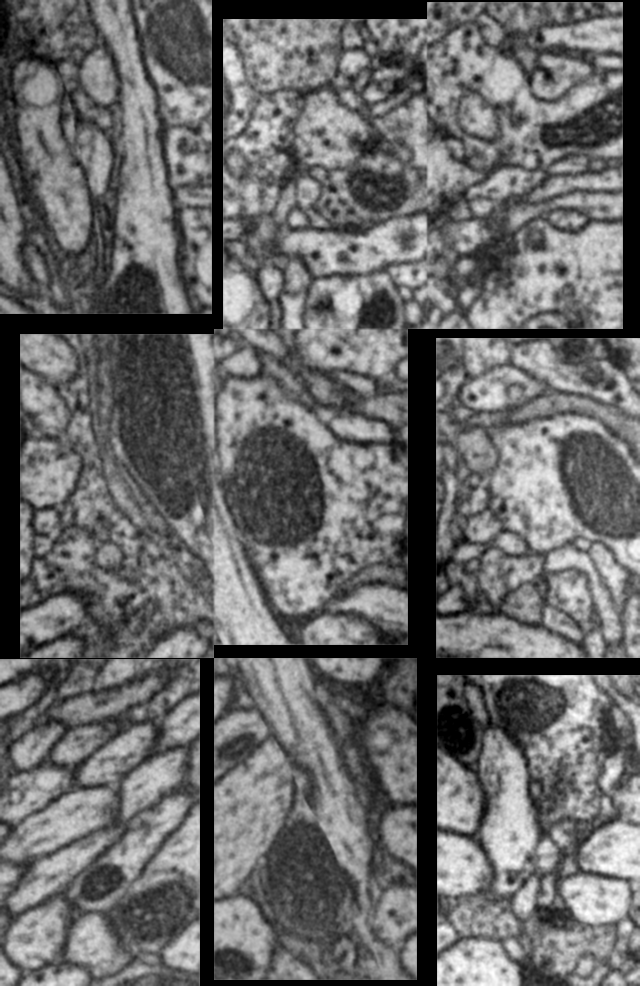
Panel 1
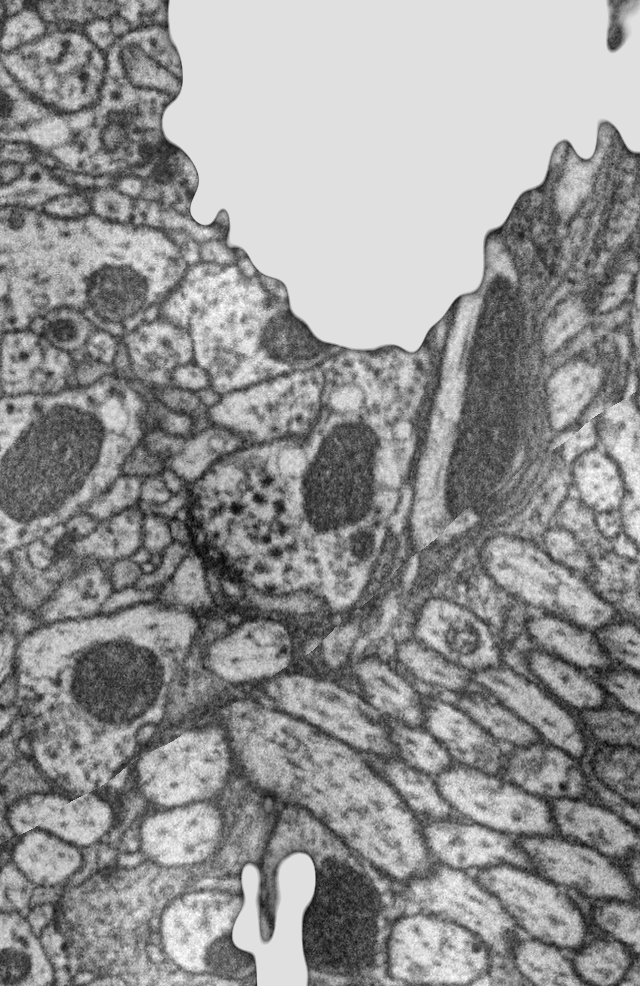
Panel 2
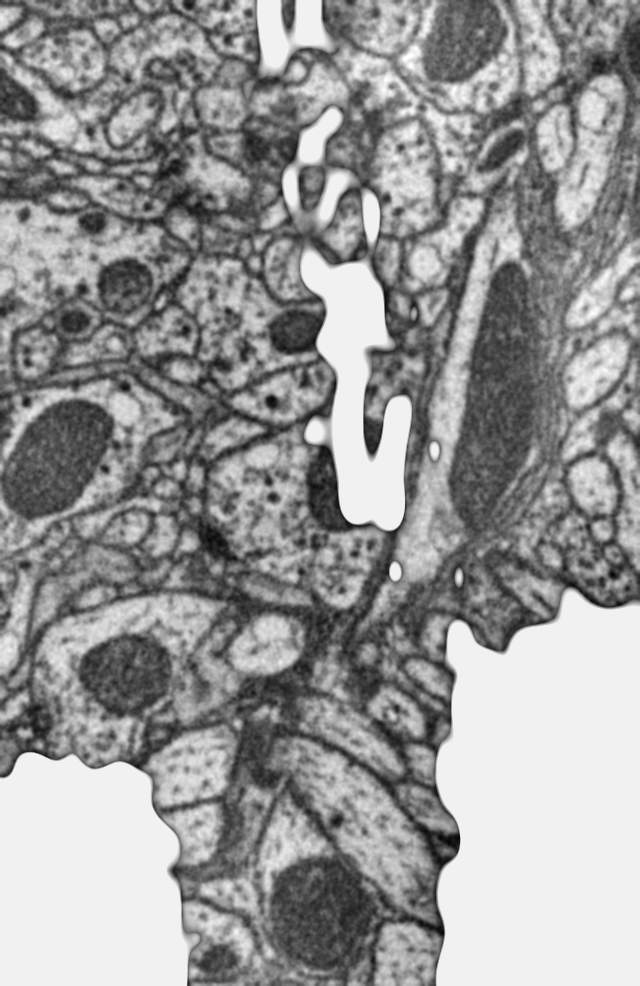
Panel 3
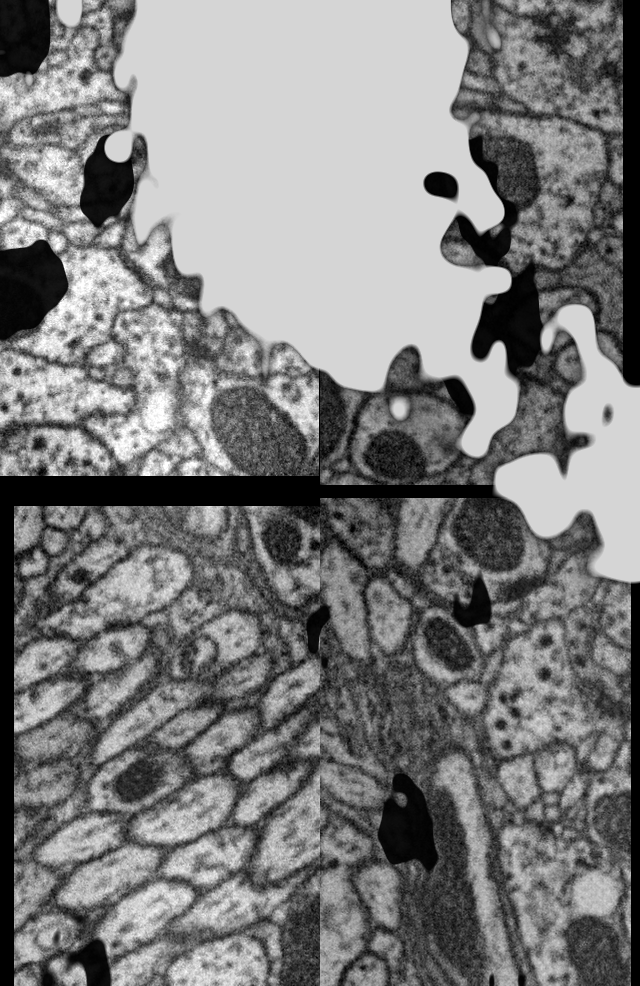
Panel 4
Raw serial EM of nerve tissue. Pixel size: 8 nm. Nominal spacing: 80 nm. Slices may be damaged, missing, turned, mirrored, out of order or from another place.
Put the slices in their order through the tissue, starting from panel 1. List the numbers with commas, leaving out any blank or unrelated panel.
1, 3, 2, 4

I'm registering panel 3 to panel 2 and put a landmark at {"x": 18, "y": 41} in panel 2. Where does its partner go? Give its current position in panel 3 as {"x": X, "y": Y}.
{"x": 27, "y": 35}

